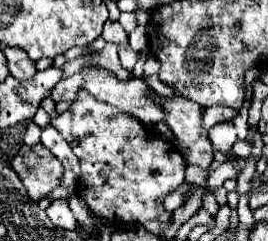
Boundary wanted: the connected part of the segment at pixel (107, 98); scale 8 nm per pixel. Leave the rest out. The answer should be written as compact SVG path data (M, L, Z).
M93 68L93 70L83 70L83 72L77 72L73 74L73 78L65 78L61 80L61 84L57 84L57 88L53 88L53 100L55 102L71 102L73 96L77 96L77 92L85 88L89 94L93 94L95 100L99 102L105 102L105 104L111 104L115 108L119 108L121 112L125 114L133 114L137 116L143 124L159 124L159 122L165 122L165 116L161 112L161 108L157 108L157 104L153 104L147 96L145 96L145 90L147 90L147 84L145 80L141 78L127 78L127 80L119 80L113 72L109 70L103 70L103 68Z

